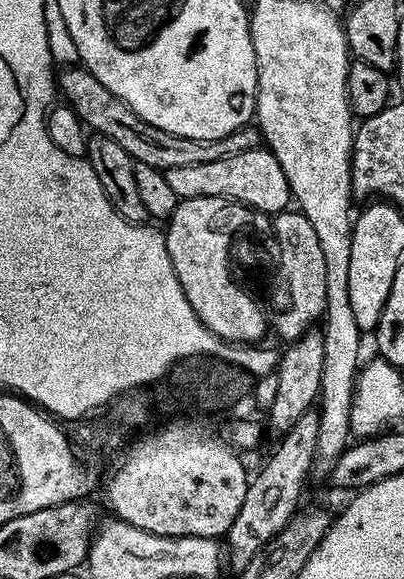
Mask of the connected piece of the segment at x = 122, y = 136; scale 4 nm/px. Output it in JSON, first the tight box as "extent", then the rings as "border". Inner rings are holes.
{"extent":[58,65,262,172],"border":[[[82,65],[65,66],[59,72],[58,91],[61,96],[65,95],[68,98],[65,99],[67,106],[74,109],[74,113],[89,132],[110,137],[110,141],[122,145],[122,149],[126,149],[126,153],[130,153],[130,157],[137,164],[150,165],[159,171],[166,172],[186,165],[206,165],[209,161],[222,161],[222,157],[234,157],[238,153],[255,151],[262,143],[260,129],[255,125],[240,127],[234,133],[217,139],[195,139],[166,133],[166,129],[158,129],[158,125],[150,125],[150,121],[142,121],[142,117],[138,117],[138,113],[134,113],[134,109],[130,109],[130,105],[126,105],[126,101],[114,97],[114,93],[110,93],[110,89],[106,89],[106,85],[102,85],[102,81],[98,81],[98,77],[91,75]]]}

